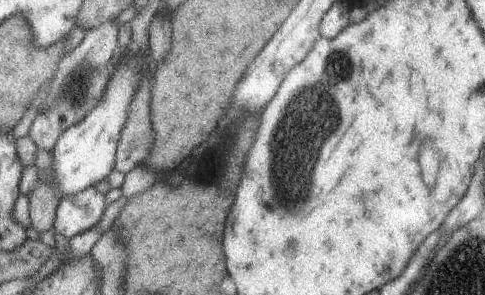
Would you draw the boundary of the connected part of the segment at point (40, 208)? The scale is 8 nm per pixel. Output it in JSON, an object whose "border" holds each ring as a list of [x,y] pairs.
{"border":[[[40,149],[37,165],[40,168],[40,182],[29,196],[32,226],[38,233],[44,234],[48,230],[54,233],[63,197],[54,180],[53,153]]]}

